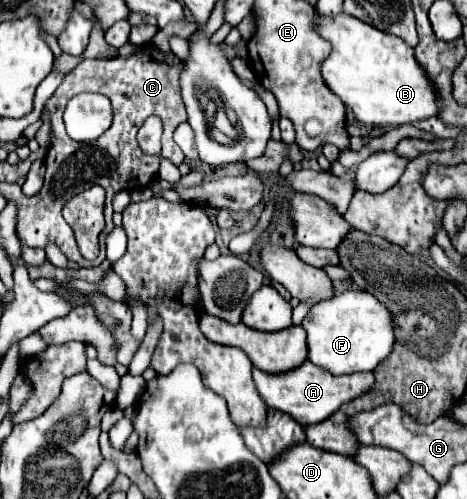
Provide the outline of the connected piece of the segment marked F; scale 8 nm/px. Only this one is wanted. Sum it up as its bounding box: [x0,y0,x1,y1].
[303,291,393,375]

